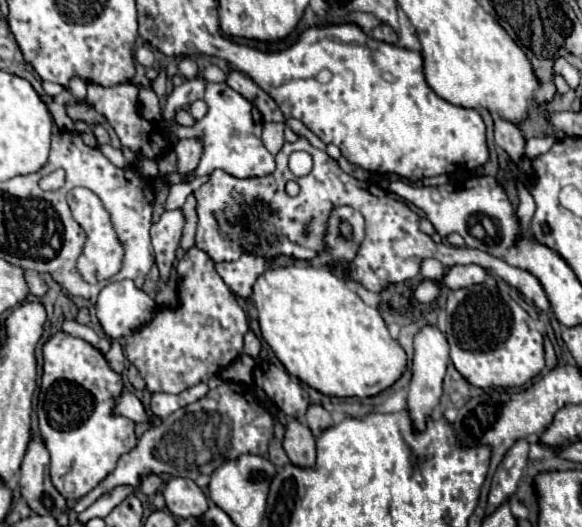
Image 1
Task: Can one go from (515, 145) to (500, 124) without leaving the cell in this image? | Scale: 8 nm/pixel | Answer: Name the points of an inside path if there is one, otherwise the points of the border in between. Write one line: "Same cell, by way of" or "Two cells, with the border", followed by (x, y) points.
Same cell, by way of (516, 141)

